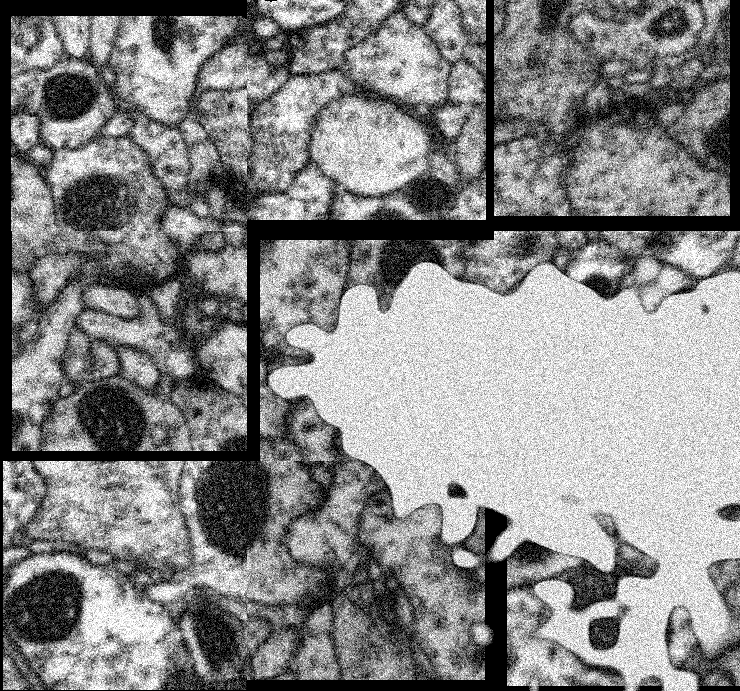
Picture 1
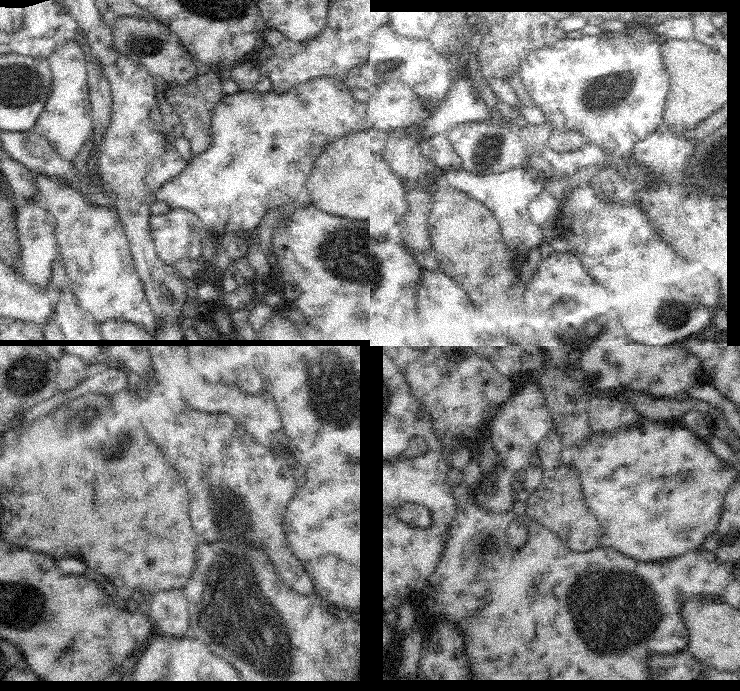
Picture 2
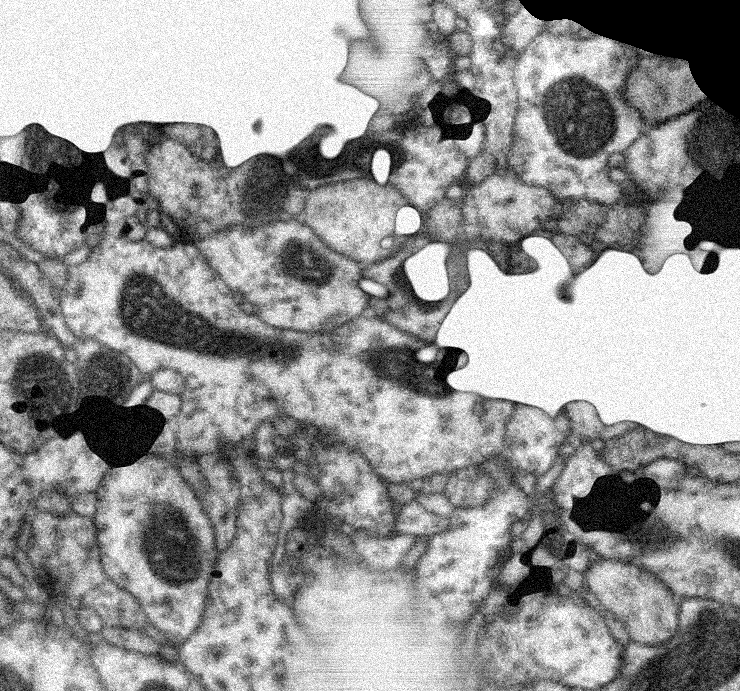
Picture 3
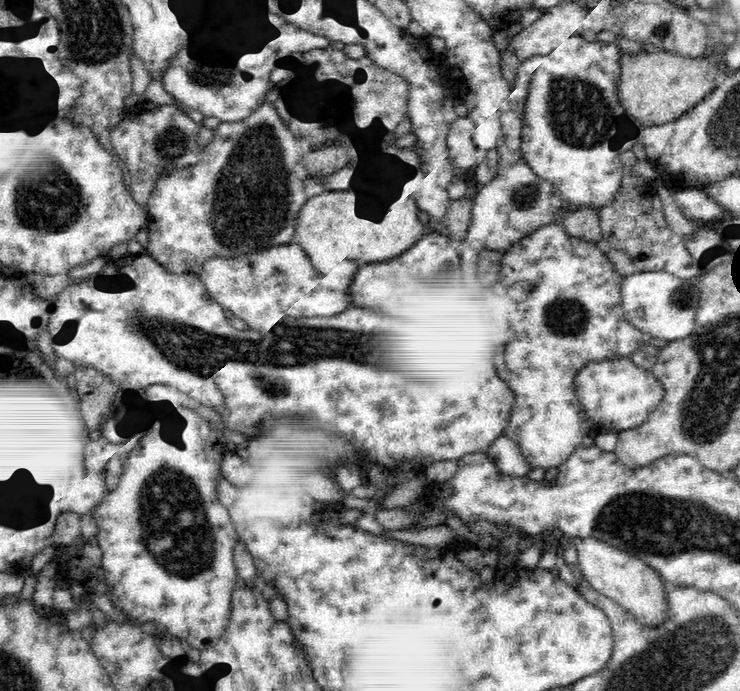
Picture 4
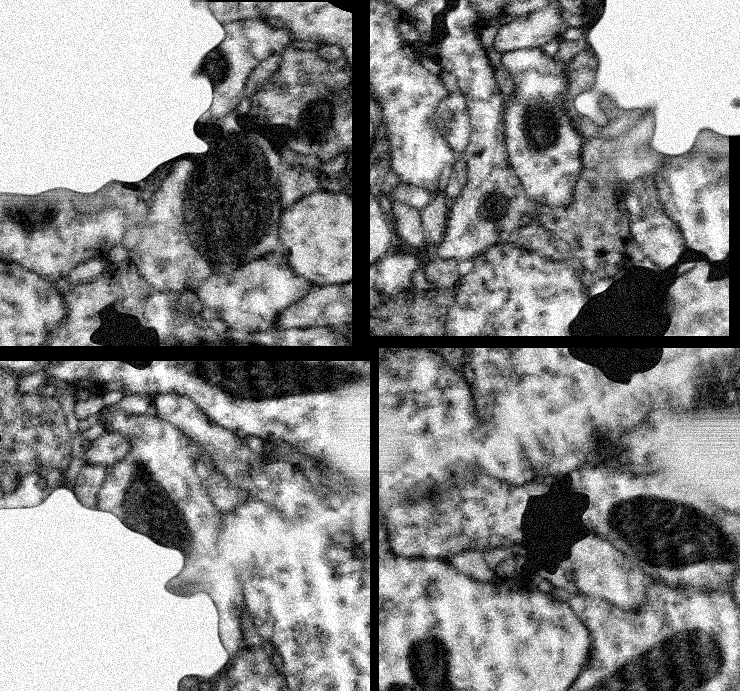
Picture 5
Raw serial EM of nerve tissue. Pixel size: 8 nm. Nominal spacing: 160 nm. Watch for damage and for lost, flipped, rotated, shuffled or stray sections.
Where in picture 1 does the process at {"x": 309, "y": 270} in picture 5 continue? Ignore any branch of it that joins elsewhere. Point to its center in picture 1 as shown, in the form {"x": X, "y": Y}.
{"x": 369, "y": 148}

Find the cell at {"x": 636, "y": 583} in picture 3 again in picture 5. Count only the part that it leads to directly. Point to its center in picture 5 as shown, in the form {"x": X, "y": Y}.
{"x": 599, "y": 571}

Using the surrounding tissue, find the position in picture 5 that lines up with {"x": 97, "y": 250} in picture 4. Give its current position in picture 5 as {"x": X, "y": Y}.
{"x": 80, "y": 246}

